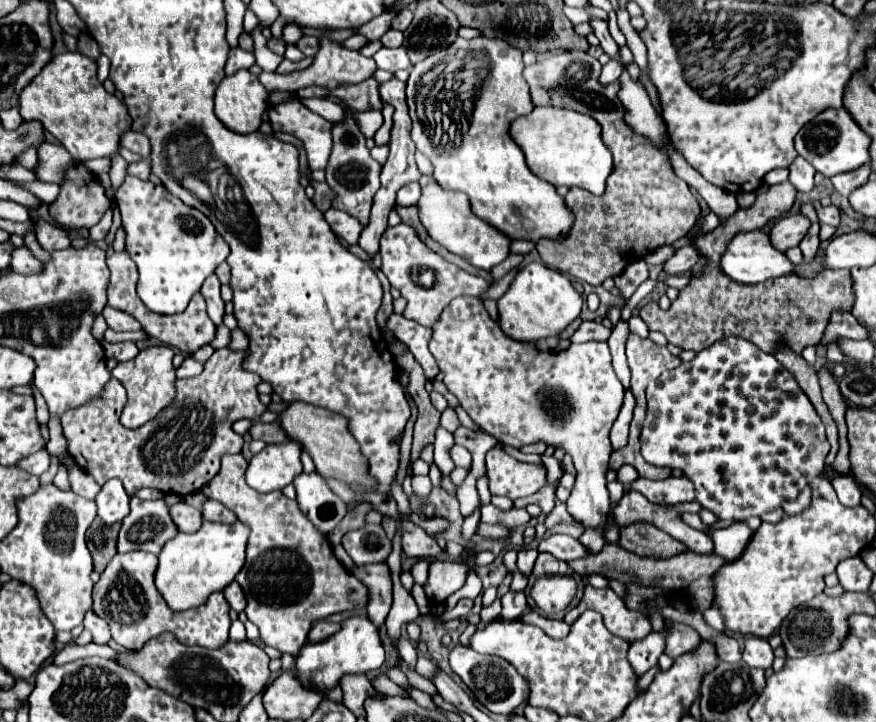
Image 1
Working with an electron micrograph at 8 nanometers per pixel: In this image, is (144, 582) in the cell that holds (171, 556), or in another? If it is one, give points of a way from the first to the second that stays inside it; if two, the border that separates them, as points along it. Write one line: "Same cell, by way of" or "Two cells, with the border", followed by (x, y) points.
Two cells, with the border (158, 556), (159, 563), (155, 574), (155, 584), (168, 607), (174, 611), (185, 611), (198, 607)

